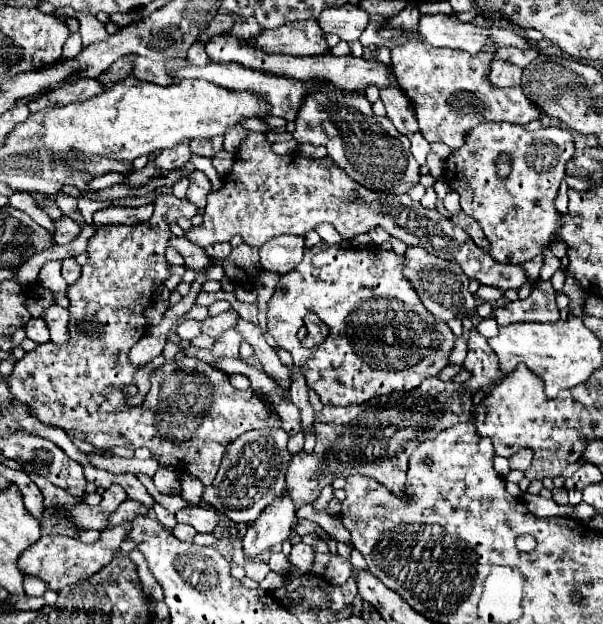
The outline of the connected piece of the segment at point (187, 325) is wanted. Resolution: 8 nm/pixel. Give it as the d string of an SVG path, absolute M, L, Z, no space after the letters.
M188 320L188 322L184 322L184 324L178 328L178 336L180 336L184 342L188 342L188 340L200 336L200 334L202 334L202 322L198 322L198 320Z

